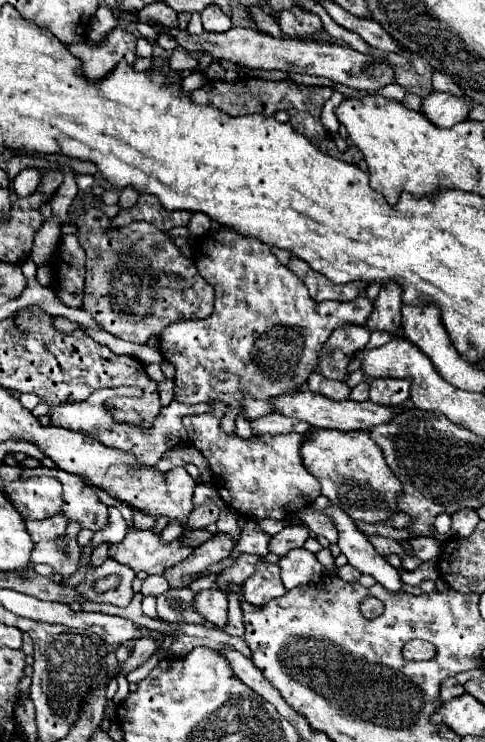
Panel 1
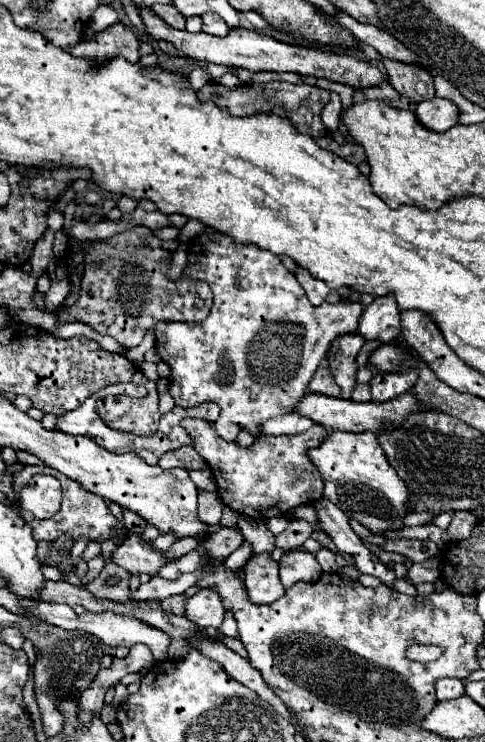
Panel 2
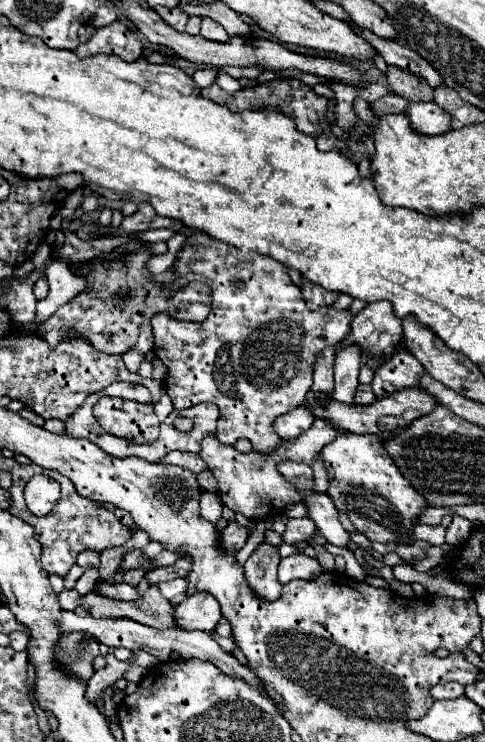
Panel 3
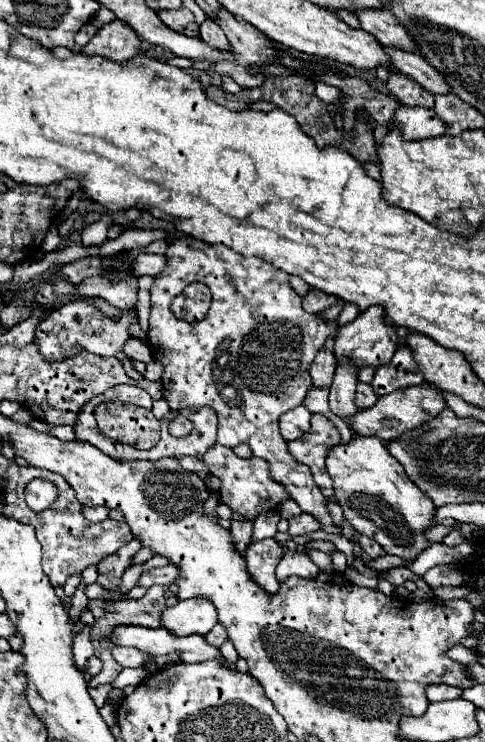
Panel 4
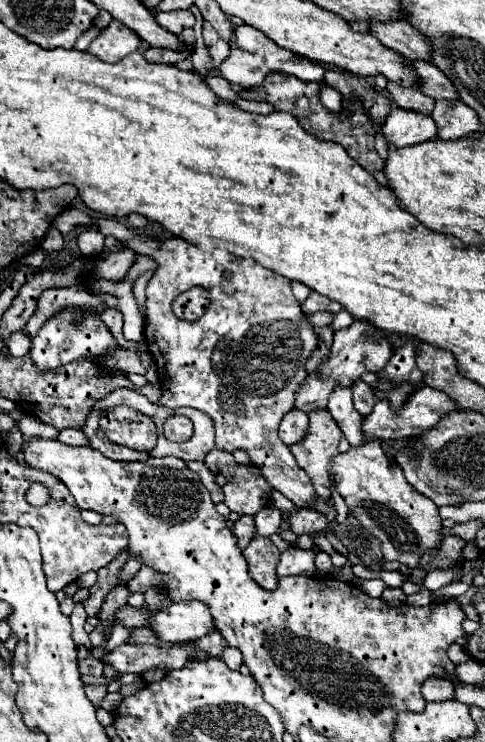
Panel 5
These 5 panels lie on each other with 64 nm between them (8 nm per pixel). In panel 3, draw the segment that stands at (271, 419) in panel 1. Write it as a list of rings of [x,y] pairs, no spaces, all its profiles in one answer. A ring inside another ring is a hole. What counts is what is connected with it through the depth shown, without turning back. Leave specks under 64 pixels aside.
[[[300,406],[300,408],[276,418],[272,426],[276,428],[276,434],[280,434],[284,440],[288,440],[288,438],[296,438],[302,432],[306,432],[312,426],[312,422],[314,422],[314,416],[304,406]]]

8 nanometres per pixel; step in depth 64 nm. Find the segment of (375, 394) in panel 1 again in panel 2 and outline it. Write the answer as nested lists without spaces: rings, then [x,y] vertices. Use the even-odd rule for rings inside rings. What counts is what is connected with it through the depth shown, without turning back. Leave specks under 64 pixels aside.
[[[408,370],[408,372],[384,372],[384,374],[376,374],[370,380],[370,388],[372,388],[372,400],[374,402],[388,402],[400,394],[408,394],[414,386],[418,378],[418,372]]]

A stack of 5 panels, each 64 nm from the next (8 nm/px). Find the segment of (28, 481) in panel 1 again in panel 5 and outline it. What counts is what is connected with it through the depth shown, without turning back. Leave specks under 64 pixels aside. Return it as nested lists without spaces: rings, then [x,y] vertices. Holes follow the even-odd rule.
[[[36,482],[36,484],[30,484],[30,488],[28,488],[28,492],[26,492],[26,500],[28,500],[28,504],[32,504],[34,508],[40,508],[40,506],[48,504],[50,492],[48,492],[48,488],[44,488],[44,484]]]

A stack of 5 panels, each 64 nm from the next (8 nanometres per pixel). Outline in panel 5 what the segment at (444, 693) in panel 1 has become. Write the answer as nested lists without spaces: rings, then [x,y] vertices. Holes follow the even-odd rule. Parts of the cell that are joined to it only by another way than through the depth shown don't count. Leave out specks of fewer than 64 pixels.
[[[428,678],[422,686],[422,694],[426,700],[432,702],[442,702],[442,700],[452,700],[454,698],[454,686],[448,680],[440,678]]]

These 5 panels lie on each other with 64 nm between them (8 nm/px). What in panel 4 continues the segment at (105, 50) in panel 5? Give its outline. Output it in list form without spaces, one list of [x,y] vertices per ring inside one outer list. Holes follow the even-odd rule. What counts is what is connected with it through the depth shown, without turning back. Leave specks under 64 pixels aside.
[[[114,20],[106,26],[102,26],[92,36],[92,40],[80,48],[80,52],[86,56],[98,54],[98,56],[104,56],[104,58],[110,58],[116,62],[126,62],[126,60],[134,58],[140,50],[142,50],[142,40],[122,20]]]

